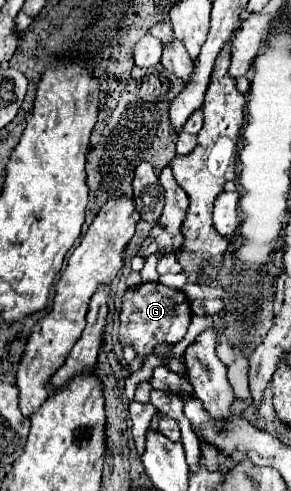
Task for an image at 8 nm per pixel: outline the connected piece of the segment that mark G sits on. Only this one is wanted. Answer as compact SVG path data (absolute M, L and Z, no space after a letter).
M143 283L125 293L119 319L121 319L119 327L121 343L131 343L139 355L149 355L153 353L155 345L177 343L185 337L187 327L191 323L191 311L181 291L161 283Z

